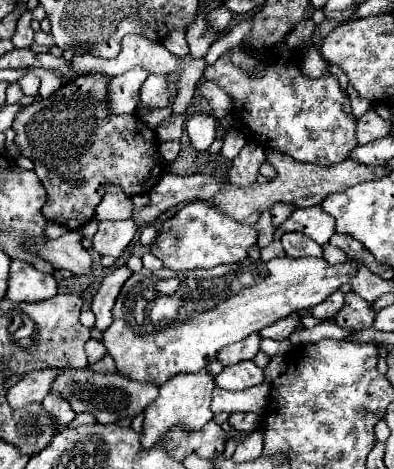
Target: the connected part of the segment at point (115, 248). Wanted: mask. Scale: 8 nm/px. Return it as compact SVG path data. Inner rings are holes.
M132 218L120 222L112 222L112 220L100 222L100 228L92 238L92 250L98 252L100 256L118 258L134 238L136 230L138 226L136 222L132 222Z

